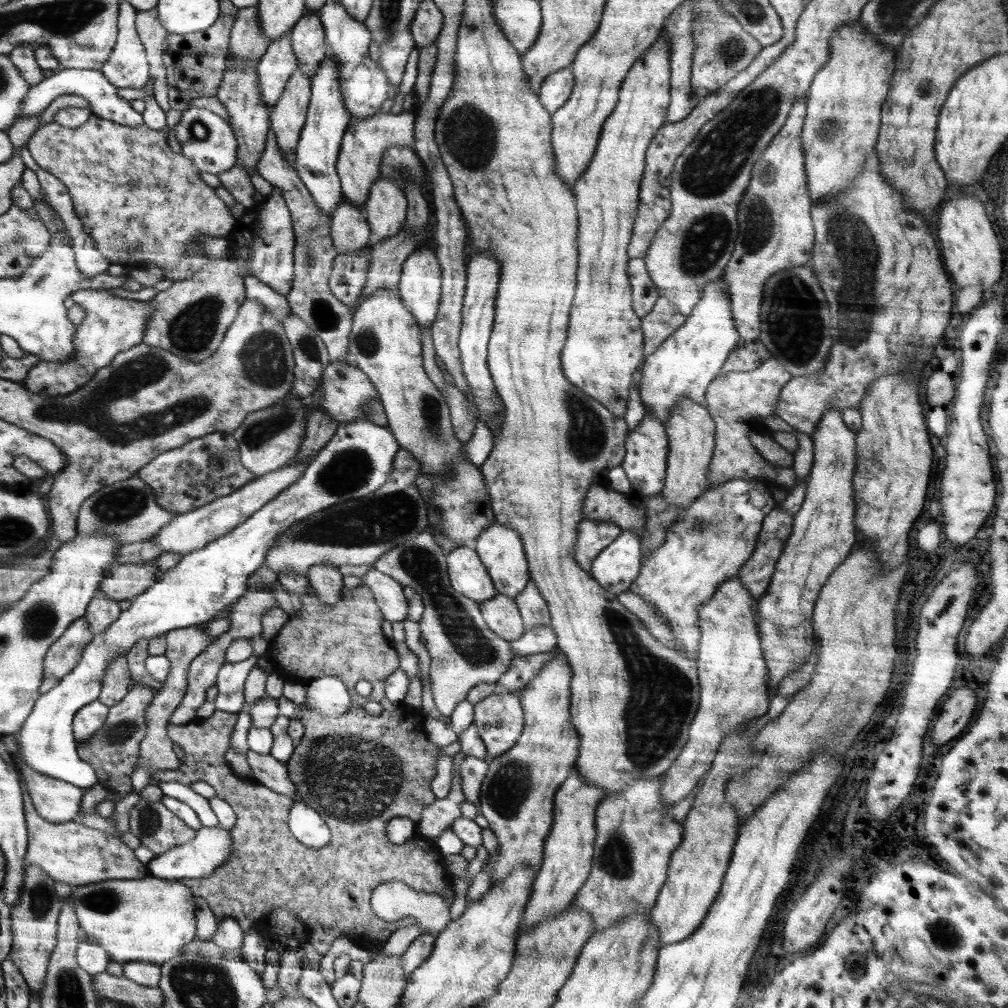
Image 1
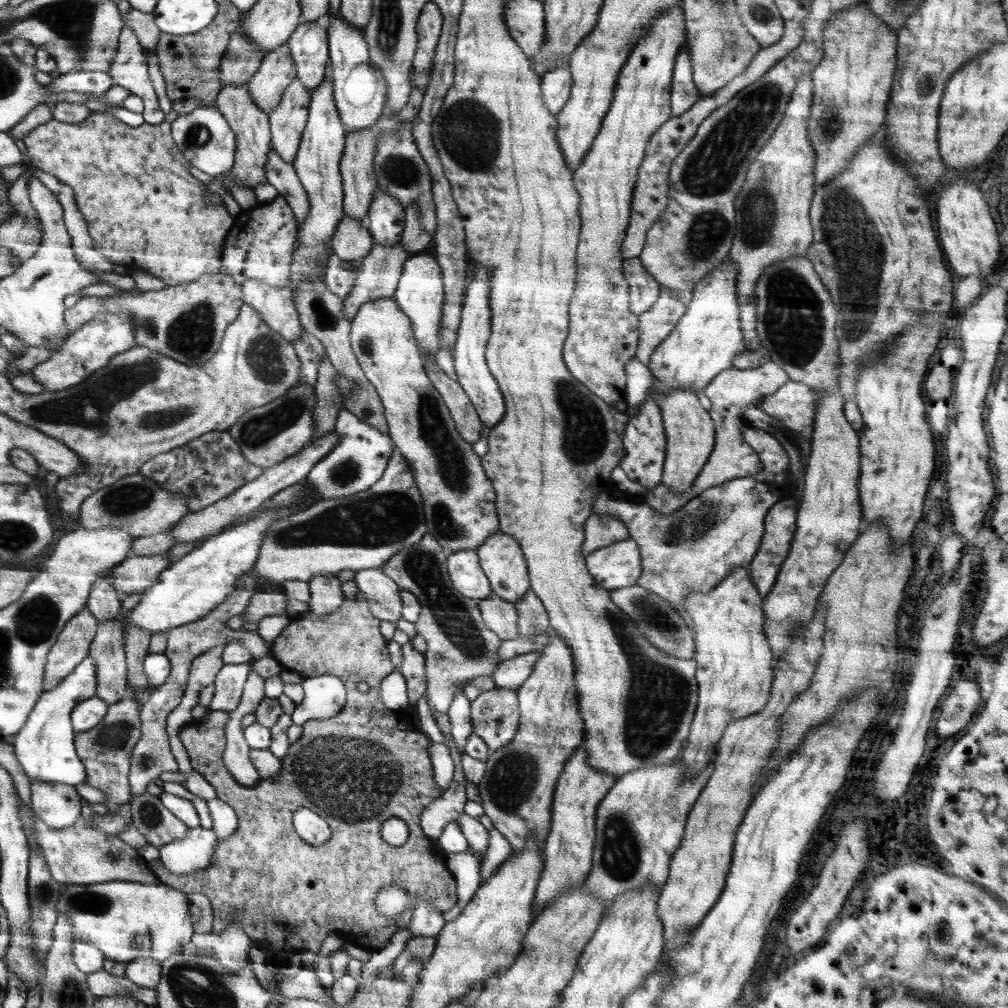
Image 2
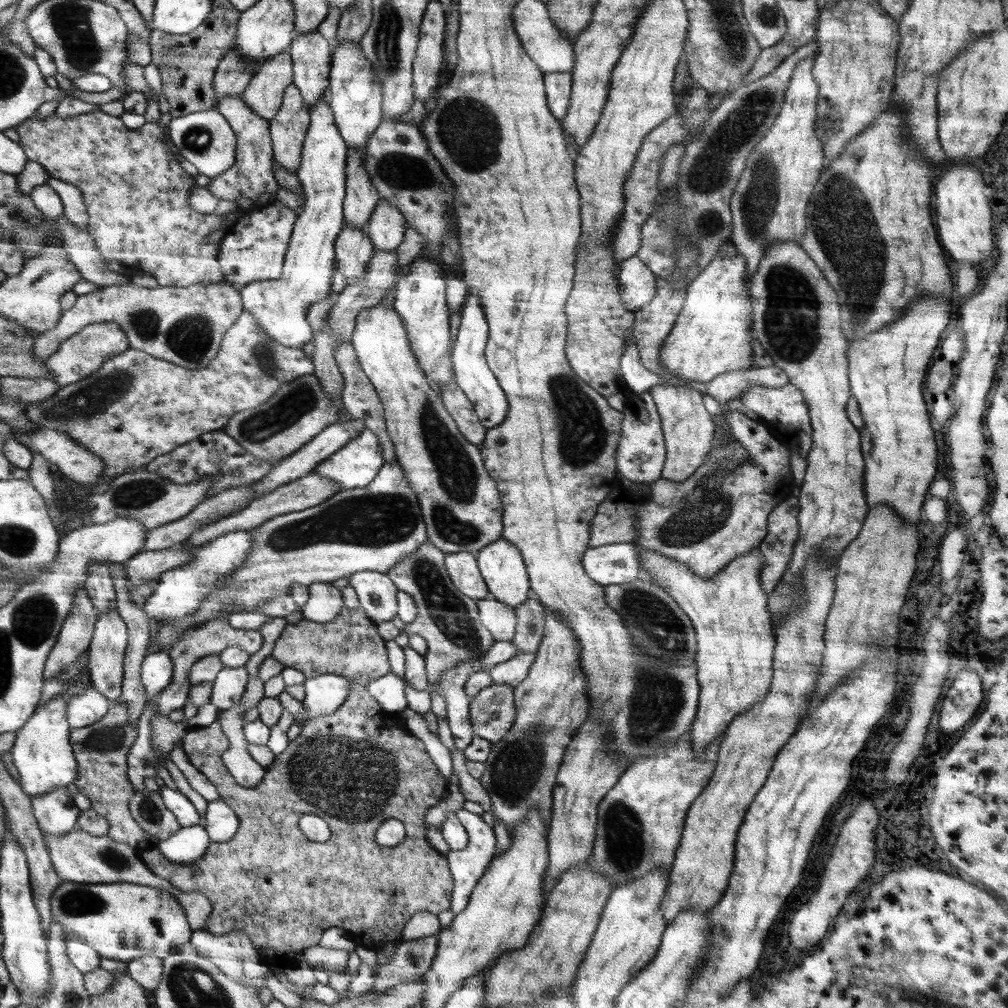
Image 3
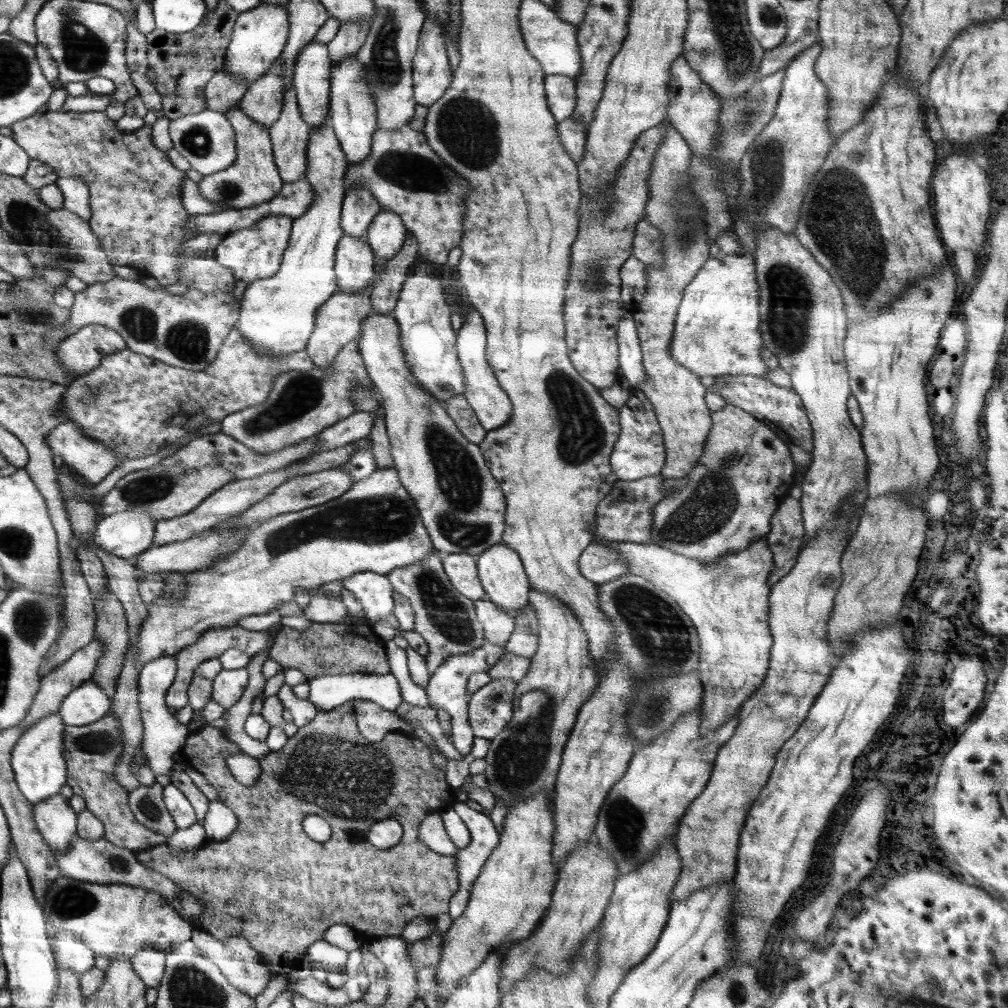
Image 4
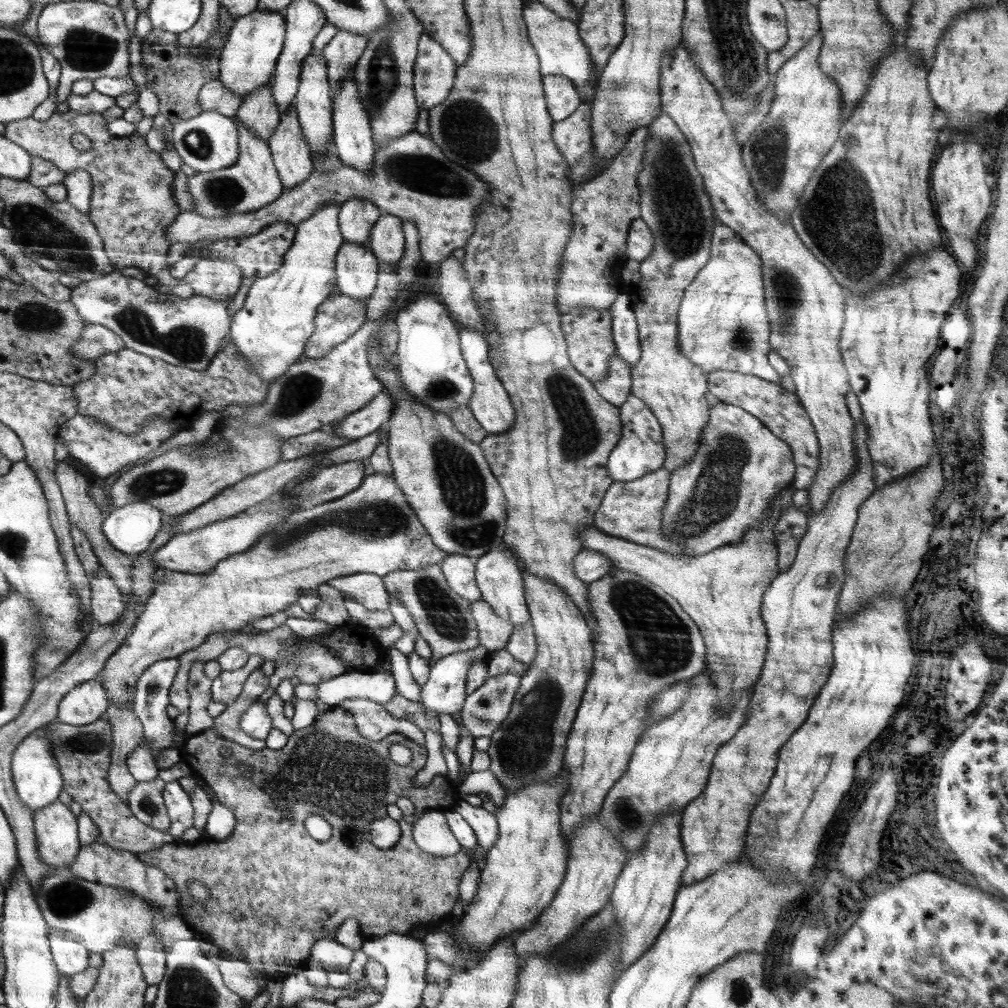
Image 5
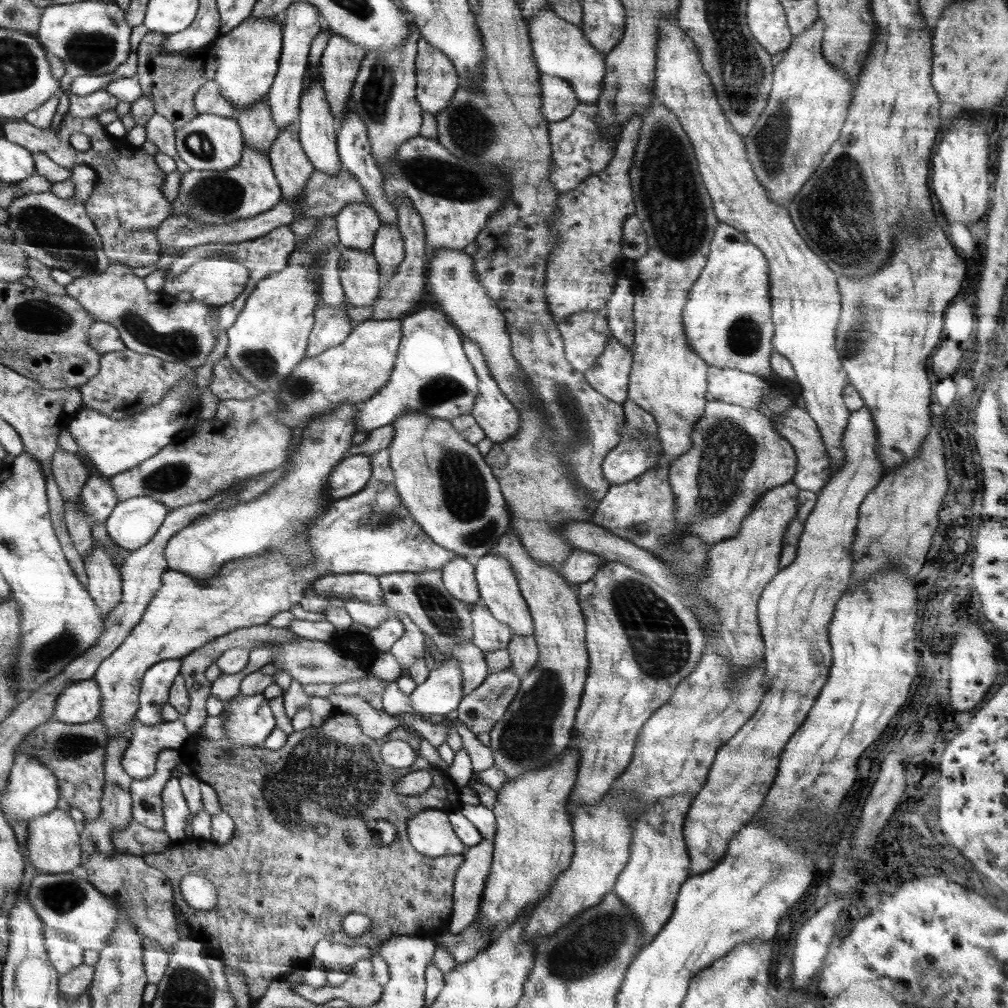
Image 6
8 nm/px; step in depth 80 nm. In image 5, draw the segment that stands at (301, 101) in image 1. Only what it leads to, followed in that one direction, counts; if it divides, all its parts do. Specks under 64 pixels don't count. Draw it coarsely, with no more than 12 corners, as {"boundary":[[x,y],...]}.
{"boundary":[[295,107],[267,143],[284,188],[310,177],[313,157]]}

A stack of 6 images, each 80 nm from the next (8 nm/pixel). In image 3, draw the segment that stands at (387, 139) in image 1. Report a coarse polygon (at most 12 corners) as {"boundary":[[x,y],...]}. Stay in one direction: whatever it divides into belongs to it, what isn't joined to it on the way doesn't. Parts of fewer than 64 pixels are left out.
{"boundary":[[367,148],[347,151],[344,224],[365,231],[381,199],[362,166]]}

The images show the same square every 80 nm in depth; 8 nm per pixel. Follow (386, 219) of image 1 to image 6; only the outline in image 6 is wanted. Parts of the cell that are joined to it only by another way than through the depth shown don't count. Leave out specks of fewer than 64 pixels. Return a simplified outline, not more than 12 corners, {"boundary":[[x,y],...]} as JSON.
{"boundary":[[397,226],[376,232],[370,252],[382,277],[391,278],[405,257]]}

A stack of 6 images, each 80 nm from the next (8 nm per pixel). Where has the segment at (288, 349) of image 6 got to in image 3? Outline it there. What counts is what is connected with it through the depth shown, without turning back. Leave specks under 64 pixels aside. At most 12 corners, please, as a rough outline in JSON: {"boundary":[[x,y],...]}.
{"boundary":[[328,94],[309,110],[305,203],[277,280],[240,290],[267,337],[313,338],[346,227],[349,148]]}

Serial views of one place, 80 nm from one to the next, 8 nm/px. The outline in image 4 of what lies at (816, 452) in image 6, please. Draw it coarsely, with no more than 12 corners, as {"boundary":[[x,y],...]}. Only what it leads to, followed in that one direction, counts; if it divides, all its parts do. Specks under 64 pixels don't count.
{"boundary":[[721,375],[708,393],[755,416],[803,475],[813,430],[800,396],[764,377]]}

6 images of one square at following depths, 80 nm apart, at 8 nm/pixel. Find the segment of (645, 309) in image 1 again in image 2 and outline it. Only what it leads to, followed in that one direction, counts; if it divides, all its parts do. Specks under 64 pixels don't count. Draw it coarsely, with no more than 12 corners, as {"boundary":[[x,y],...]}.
{"boundary":[[638,257],[623,259],[629,309],[639,315],[661,285]]}

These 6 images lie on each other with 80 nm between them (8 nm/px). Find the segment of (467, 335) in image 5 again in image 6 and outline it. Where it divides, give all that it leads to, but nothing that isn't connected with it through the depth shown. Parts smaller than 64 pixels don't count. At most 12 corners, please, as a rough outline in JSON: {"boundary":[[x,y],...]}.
{"boundary":[[463,337],[478,379],[471,415],[500,444],[520,429],[518,410],[499,389],[475,342]]}

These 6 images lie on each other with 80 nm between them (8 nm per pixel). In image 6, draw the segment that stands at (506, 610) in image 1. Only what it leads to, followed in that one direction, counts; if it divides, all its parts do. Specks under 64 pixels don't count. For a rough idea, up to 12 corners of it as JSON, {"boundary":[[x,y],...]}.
{"boundary":[[481,603],[470,607],[472,643],[507,649],[512,630]]}

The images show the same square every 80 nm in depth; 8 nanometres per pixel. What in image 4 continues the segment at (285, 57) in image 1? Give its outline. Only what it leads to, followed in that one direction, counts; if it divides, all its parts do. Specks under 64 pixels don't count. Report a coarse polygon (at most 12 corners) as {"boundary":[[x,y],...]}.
{"boundary":[[282,60],[249,84],[238,106],[270,129],[283,108]]}

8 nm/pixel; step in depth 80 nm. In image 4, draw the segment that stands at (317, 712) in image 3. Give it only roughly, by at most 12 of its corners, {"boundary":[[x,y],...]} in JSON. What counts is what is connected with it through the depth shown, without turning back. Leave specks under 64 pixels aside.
{"boundary":[[391,673],[325,675],[308,680],[319,711],[350,700],[395,712],[403,702]]}

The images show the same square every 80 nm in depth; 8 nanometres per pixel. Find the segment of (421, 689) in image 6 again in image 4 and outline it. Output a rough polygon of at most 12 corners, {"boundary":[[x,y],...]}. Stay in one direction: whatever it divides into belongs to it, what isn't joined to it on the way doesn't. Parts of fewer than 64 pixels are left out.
{"boundary":[[504,646],[448,658],[424,690],[451,716],[451,743],[462,755],[475,737],[467,715],[471,674],[492,668]]}

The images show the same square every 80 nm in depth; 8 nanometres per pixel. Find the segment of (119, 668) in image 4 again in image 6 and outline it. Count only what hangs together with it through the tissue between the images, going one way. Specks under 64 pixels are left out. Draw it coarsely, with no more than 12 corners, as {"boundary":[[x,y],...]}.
{"boundary":[[94,545],[84,558],[87,590],[104,619],[120,604],[118,557],[117,546]]}

